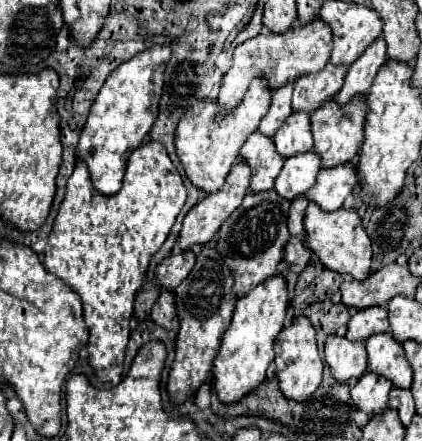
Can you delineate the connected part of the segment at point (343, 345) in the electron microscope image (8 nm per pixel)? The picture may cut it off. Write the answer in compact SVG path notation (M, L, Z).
M333 334L325 342L325 362L337 384L351 384L367 372L365 342L351 342Z

